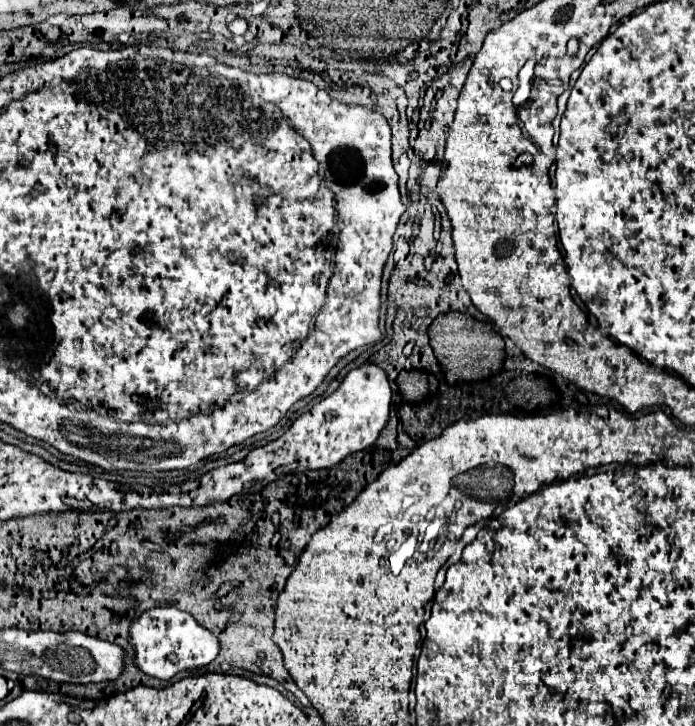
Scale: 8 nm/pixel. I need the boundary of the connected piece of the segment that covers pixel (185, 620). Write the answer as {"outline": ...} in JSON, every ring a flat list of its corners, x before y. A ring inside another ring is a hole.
{"outline":[[178,608,146,610,138,620,132,622,130,642,134,644,138,668,160,680,170,680,184,670,208,666,220,652,218,638,210,630,200,626,192,614]]}

